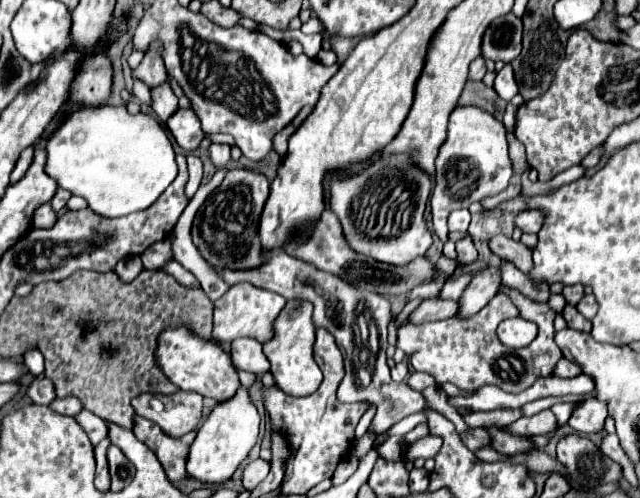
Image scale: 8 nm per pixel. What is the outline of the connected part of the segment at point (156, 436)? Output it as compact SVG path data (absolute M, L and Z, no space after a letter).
M135 416L133 434L149 450L155 452L155 456L159 458L159 462L165 468L171 482L177 482L177 480L183 480L189 476L185 470L185 462L187 462L189 446L193 442L193 432L189 432L181 438L171 438L161 428L157 428L157 424L153 424L151 420Z

